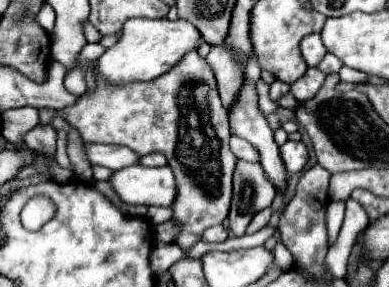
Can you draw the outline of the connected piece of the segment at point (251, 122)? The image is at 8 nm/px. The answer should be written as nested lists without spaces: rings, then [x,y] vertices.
[[[248,81],[244,83],[240,97],[230,113],[230,127],[238,137],[244,137],[248,143],[256,145],[260,151],[260,165],[264,167],[268,179],[280,191],[288,185],[288,173],[280,159],[278,143],[274,141],[274,131],[268,127],[264,115],[258,109],[256,87]]]

